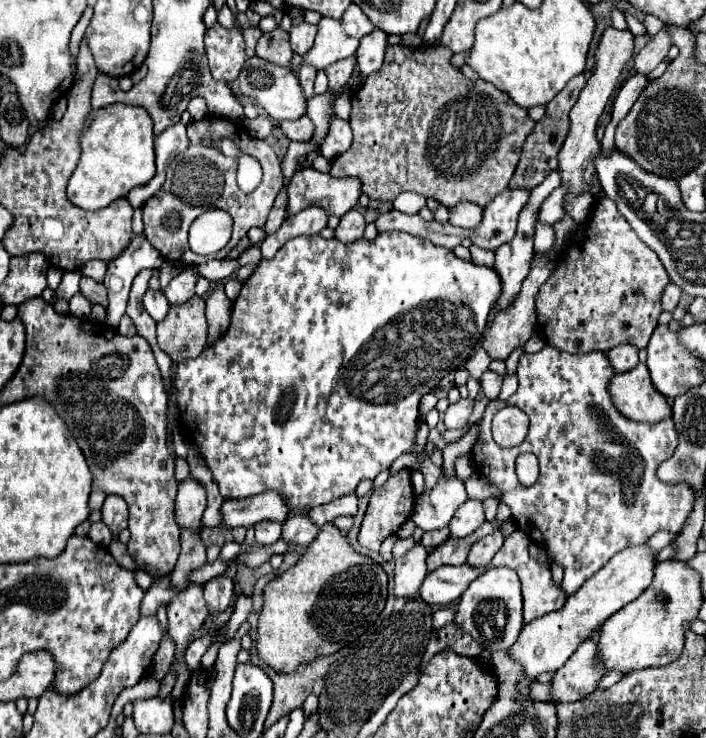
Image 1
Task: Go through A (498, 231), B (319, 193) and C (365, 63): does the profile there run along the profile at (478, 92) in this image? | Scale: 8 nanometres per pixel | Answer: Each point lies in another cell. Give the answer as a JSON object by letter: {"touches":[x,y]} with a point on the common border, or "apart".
{"A":{"touches":[495,197]},"B":{"touches":[348,176]},"C":{"touches":[380,66]}}

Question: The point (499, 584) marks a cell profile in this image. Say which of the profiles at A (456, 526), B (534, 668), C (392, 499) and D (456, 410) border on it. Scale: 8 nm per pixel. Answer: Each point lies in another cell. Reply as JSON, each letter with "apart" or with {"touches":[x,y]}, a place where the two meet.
{"A":"apart","B":{"touches":[517,637]},"C":"apart","D":"apart"}

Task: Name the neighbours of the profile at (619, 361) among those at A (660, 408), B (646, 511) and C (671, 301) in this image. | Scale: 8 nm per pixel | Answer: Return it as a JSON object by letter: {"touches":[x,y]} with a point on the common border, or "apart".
{"A":{"touches":[628,370]},"B":{"touches":[610,363]},"C":"apart"}

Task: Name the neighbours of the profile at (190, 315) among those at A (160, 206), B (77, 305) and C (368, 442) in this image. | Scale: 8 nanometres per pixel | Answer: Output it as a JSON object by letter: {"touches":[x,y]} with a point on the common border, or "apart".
{"A":"apart","B":"apart","C":{"touches":[192,356]}}

